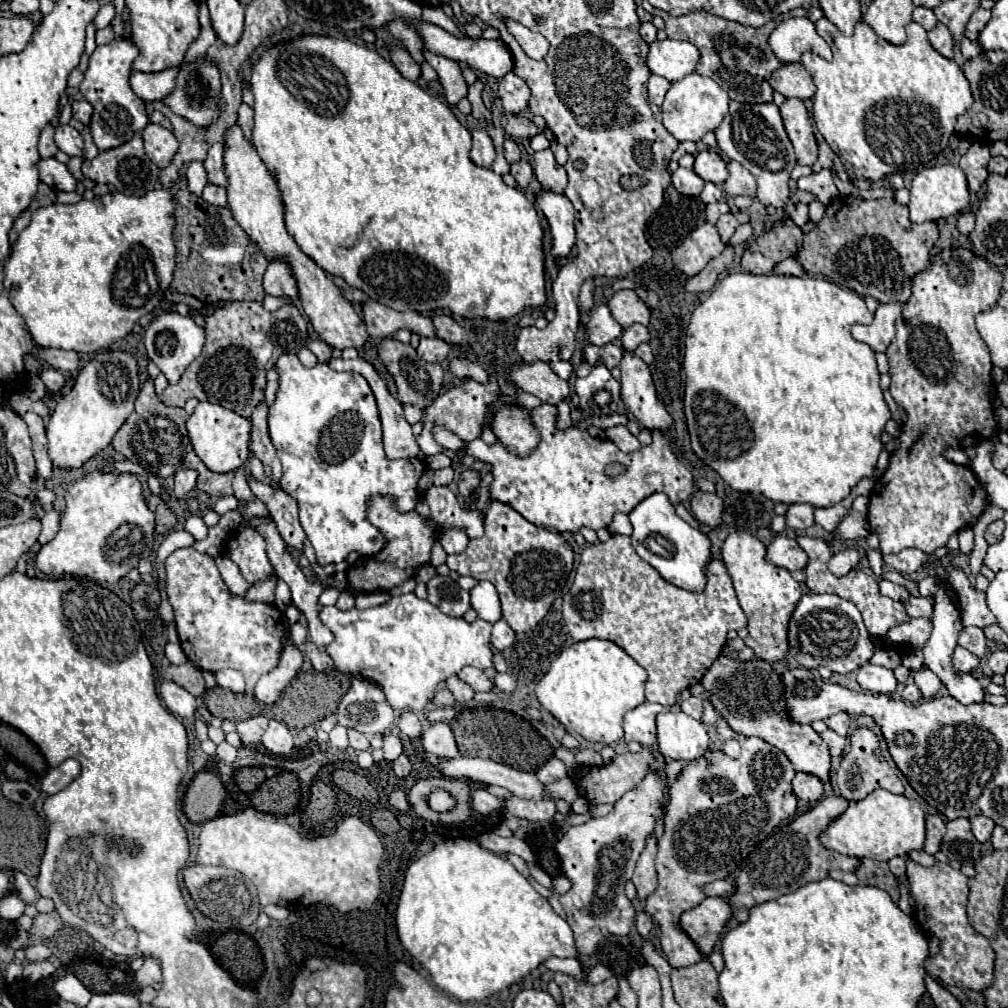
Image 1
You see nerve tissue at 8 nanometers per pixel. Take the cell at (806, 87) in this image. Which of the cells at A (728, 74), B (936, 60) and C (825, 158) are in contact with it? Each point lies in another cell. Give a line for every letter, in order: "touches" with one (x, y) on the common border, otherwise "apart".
A: touches (772, 75)
B: touches (811, 77)
C: apart

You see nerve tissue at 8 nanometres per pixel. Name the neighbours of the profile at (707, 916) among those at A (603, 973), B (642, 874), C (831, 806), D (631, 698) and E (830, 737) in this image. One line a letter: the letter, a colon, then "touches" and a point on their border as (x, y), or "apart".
A: apart
B: apart
C: touches (731, 907)
D: apart
E: apart

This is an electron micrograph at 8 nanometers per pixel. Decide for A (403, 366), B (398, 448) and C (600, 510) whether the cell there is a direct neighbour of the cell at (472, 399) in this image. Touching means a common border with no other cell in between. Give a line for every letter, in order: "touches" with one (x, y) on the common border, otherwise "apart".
A: touches (434, 399)
B: touches (419, 448)
C: touches (450, 432)

